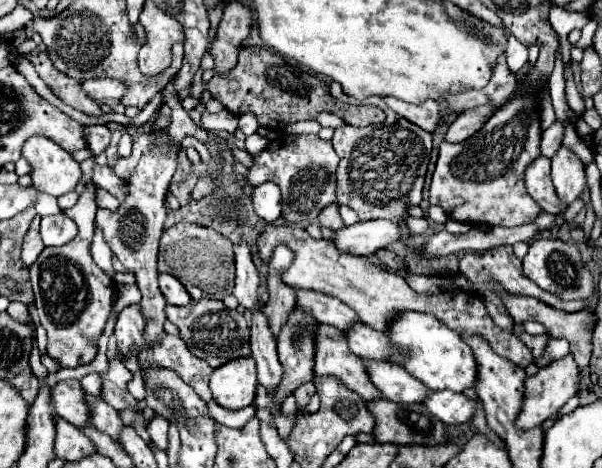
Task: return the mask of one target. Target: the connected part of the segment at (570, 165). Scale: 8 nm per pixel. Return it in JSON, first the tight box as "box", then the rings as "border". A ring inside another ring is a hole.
{"box":[552,146,586,216],"border":[[[564,146],[558,150],[558,154],[552,158],[552,182],[556,188],[556,194],[564,206],[562,216],[566,214],[566,208],[582,198],[582,192],[586,190],[586,172],[580,158],[566,150]]]}

